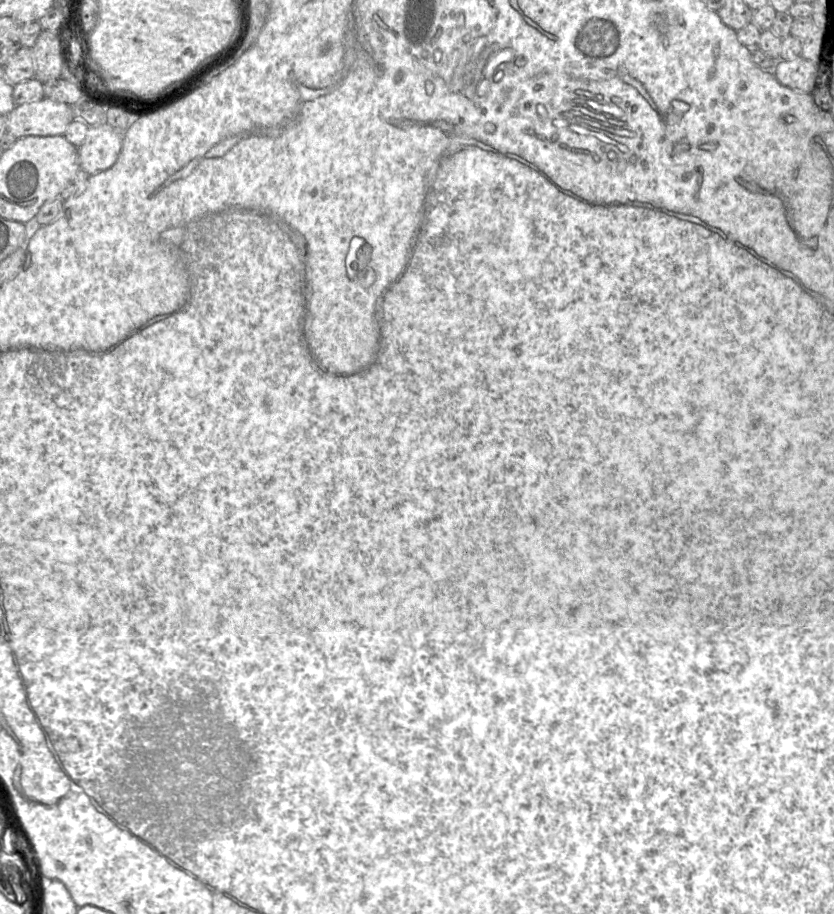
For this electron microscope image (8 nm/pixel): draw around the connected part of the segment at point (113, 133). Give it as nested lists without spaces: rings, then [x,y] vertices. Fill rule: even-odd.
[[[109,124],[88,128],[84,142],[78,147],[80,169],[89,175],[94,175],[112,167],[122,150],[122,133]]]

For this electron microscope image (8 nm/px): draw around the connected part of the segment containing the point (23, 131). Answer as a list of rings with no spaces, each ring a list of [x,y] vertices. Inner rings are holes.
[[[50,98],[16,106],[7,116],[7,131],[17,139],[27,136],[63,136],[75,119],[73,107]]]

